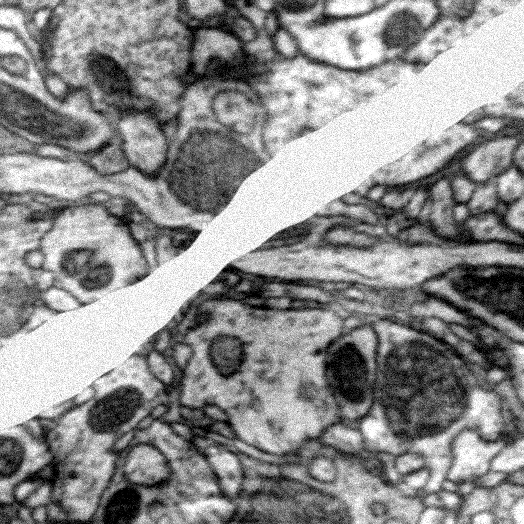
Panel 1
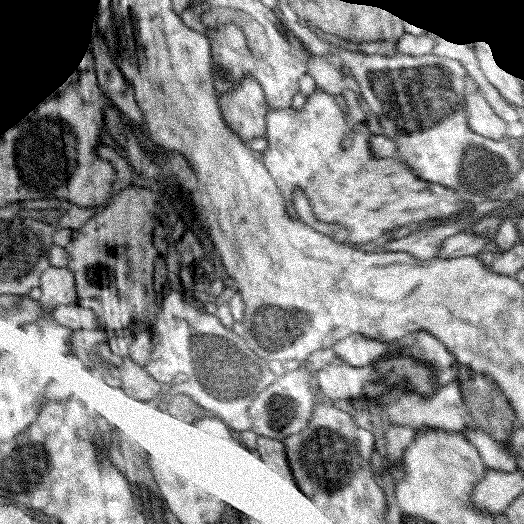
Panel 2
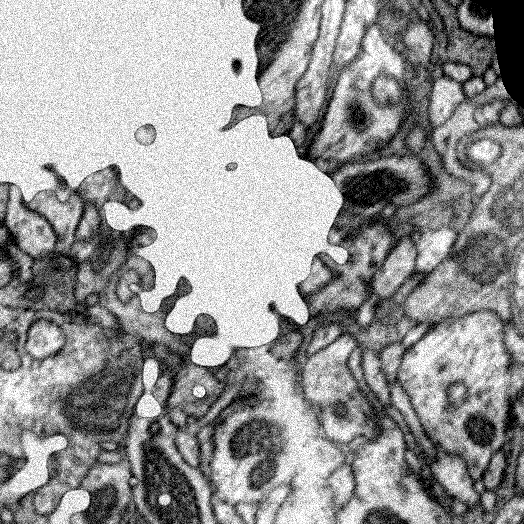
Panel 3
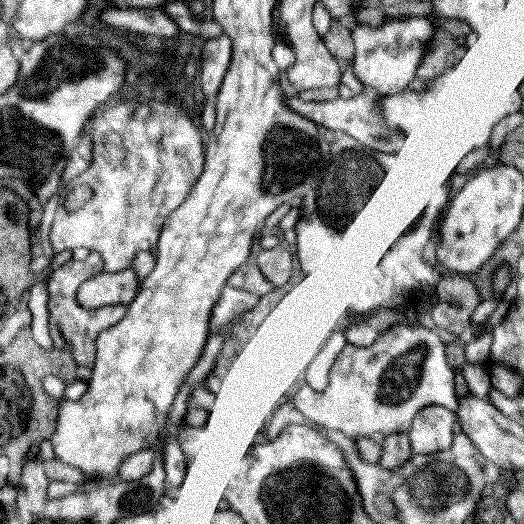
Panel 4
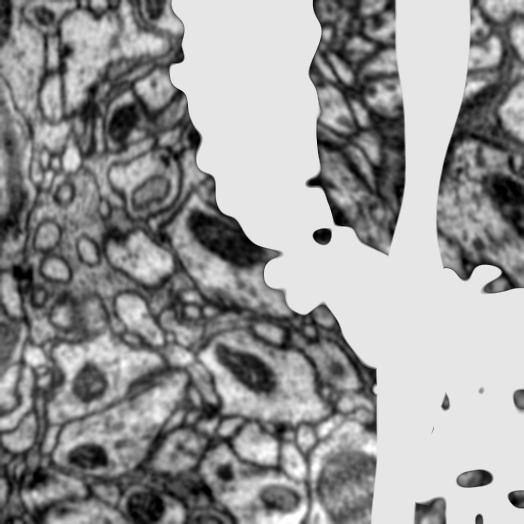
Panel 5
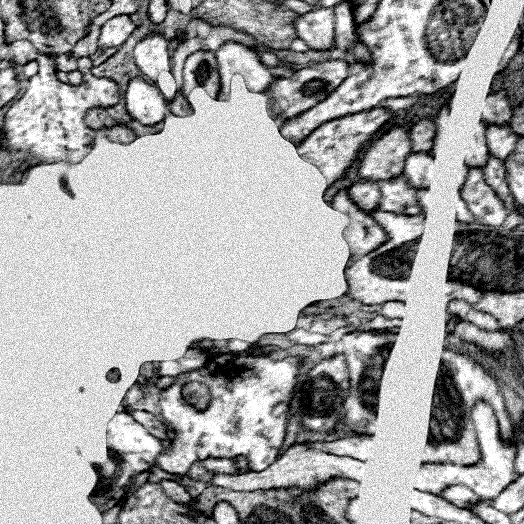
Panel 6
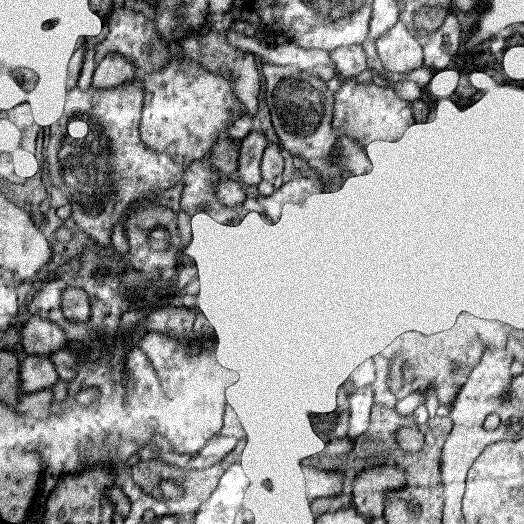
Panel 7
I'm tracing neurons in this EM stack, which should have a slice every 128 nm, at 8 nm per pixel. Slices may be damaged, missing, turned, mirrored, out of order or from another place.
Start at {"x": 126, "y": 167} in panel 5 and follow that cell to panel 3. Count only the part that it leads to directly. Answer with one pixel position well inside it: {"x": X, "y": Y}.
{"x": 447, "y": 94}

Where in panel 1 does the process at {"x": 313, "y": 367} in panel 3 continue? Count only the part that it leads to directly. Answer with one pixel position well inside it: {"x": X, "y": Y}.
{"x": 125, "y": 395}

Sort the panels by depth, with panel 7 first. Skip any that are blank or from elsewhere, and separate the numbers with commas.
7, 5, 4, 2, 1, 6, 3

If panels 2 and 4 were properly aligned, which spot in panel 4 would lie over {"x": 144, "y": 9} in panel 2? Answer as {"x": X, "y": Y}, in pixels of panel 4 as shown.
{"x": 112, "y": 417}

